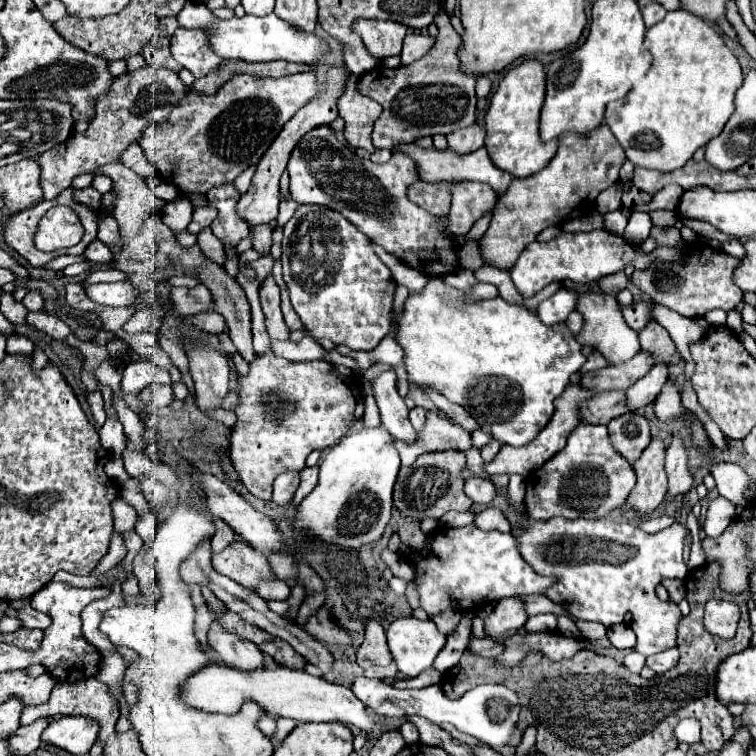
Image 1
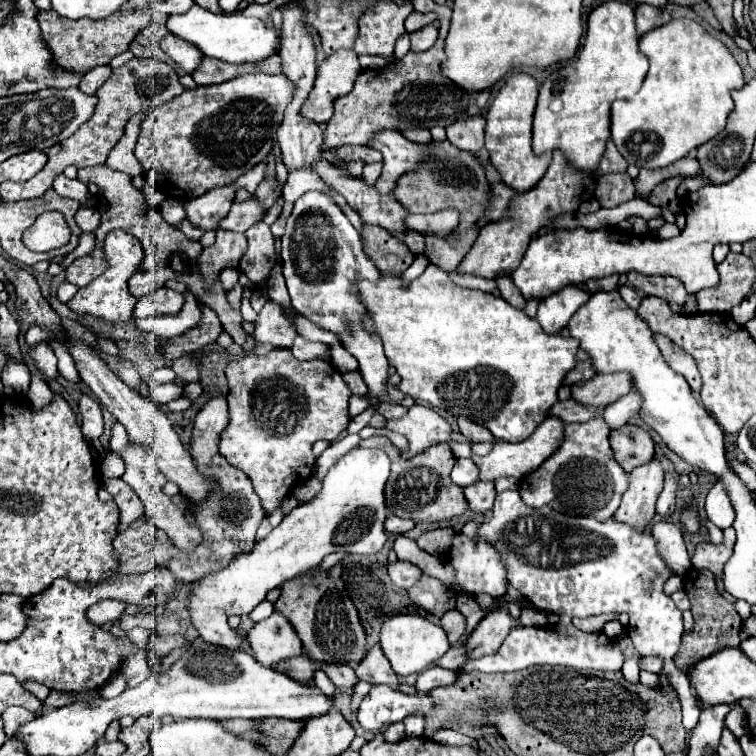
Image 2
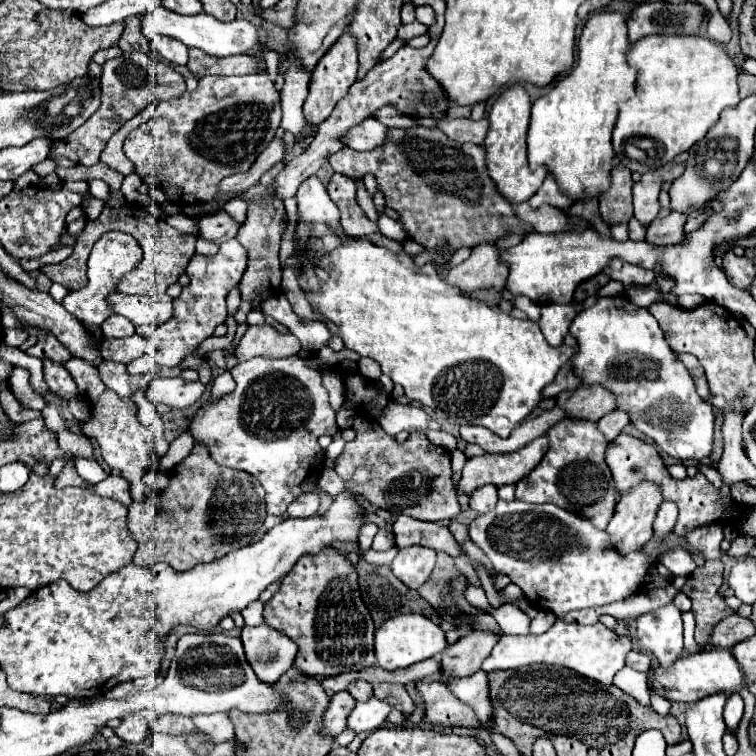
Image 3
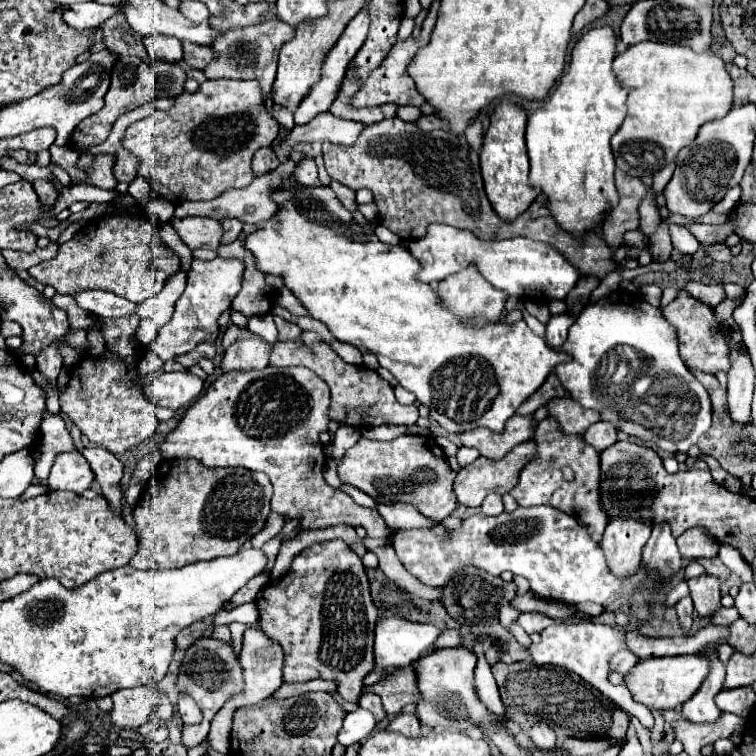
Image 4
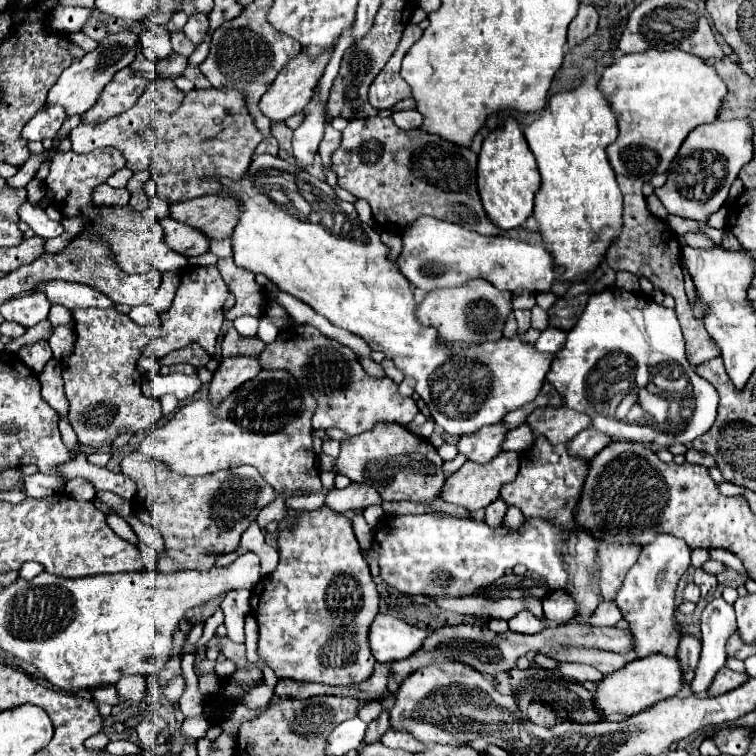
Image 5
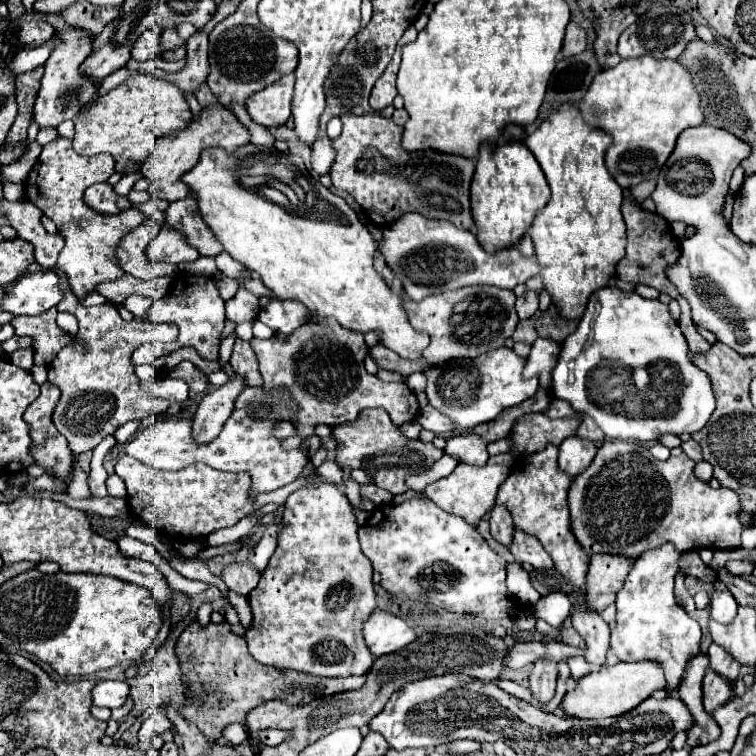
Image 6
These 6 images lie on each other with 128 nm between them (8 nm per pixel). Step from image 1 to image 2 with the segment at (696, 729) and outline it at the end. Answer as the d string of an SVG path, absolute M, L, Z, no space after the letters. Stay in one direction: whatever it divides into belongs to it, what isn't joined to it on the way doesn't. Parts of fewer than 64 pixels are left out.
M508 490L496 496L492 518L480 524L478 538L492 542L492 546L500 552L500 558L508 566L508 582L538 610L546 614L559 615L561 620L558 624L572 624L574 616L588 618L610 612L614 614L626 612L630 616L630 634L638 634L638 638L632 638L634 648L638 650L640 656L660 656L664 664L660 674L668 678L668 684L678 694L686 732L690 732L696 726L696 720L700 716L698 700L692 694L692 688L688 686L686 674L680 672L674 664L674 656L680 648L680 640L684 634L682 612L676 608L676 604L672 604L670 596L662 592L662 586L672 576L672 570L658 554L656 540L652 534L646 532L638 534L636 530L628 528L628 524L620 524L614 520L598 522L594 518L584 518L584 516L566 516L548 506L544 506L544 512L538 512L526 506L516 490Z

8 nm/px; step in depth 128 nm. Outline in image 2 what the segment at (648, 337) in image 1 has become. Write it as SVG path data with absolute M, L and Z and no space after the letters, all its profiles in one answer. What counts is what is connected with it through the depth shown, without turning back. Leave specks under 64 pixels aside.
M656 334L654 338L656 338L656 344L658 344L658 348L660 348L664 360L666 360L678 374L682 374L682 376L688 380L688 384L690 384L690 388L692 388L694 392L700 392L702 380L700 380L700 372L698 372L698 368L696 368L696 360L694 360L690 354L686 354L682 348L678 348L670 338L666 338L666 336L662 336L662 334Z

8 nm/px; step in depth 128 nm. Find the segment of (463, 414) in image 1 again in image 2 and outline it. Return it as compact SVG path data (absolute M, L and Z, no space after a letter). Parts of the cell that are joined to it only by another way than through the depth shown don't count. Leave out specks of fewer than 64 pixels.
M460 416L458 418L458 428L460 428L460 434L464 438L468 438L470 442L492 442L492 444L496 444L494 436L484 426L480 426L480 424L472 422L472 420L466 420L466 418Z

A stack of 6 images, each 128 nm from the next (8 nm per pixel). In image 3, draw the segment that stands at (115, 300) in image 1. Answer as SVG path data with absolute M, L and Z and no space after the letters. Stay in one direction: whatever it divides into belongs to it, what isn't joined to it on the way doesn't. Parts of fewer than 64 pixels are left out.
M108 232L104 234L94 246L92 246L92 252L90 252L90 258L88 258L88 284L80 290L74 290L70 292L64 300L62 300L62 306L74 316L80 320L80 324L84 324L86 328L90 326L101 326L101 324L112 316L114 312L110 310L108 302L106 302L106 296L110 292L114 292L112 286L116 286L116 282L126 274L130 272L142 258L142 252L136 244L136 240L130 236L130 234L124 234L124 232Z

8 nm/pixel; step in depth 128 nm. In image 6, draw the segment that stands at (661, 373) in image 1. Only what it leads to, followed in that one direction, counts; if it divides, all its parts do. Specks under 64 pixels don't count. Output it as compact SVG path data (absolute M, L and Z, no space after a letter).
M578 436L566 438L560 444L560 456L558 456L558 468L562 472L570 472L570 476L578 476L580 472L584 472L590 462L594 460L596 454L596 444Z

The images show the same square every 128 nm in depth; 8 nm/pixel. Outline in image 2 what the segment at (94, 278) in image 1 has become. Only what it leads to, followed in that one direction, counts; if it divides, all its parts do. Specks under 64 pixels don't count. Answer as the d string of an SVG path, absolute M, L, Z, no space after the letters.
M62 282L62 284L58 286L58 290L56 290L56 298L58 298L62 304L66 304L76 292L78 292L76 286L72 286L72 284L68 284L68 282Z

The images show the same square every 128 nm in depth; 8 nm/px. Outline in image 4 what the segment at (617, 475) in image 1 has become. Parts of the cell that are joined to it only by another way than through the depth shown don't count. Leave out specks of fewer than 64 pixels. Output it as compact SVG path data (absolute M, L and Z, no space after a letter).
M544 418L534 432L536 456L522 468L520 482L510 490L520 506L554 506L562 512L576 516L592 540L600 542L602 532L608 524L606 512L600 506L598 480L600 480L600 454L588 446L582 436L566 436L556 426L556 420Z

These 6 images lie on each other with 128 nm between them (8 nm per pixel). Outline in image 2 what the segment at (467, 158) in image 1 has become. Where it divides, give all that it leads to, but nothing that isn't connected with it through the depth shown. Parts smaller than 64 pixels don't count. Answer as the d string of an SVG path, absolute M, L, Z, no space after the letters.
M380 132L380 136L376 136L376 140L372 140L368 146L384 156L384 168L376 182L376 190L380 194L388 194L394 188L394 180L400 174L414 170L430 150L426 144L414 144L406 140L400 132Z

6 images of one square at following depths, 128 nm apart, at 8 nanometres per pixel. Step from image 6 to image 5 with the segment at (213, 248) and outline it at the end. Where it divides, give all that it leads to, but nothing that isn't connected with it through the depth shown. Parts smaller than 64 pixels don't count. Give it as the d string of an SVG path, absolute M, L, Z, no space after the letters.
M200 196L170 204L170 218L204 232L210 240L224 240L234 230L240 206L232 196Z

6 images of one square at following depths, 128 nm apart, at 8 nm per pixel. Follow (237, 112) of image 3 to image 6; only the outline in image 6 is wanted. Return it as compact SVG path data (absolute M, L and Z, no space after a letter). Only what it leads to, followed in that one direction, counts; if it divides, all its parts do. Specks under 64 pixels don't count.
M220 104L204 108L202 114L200 114L200 118L192 120L182 132L160 138L156 142L154 154L140 168L140 172L144 174L144 178L150 182L150 186L148 186L150 198L162 198L162 200L168 200L168 202L174 202L174 200L180 200L180 198L188 198L190 196L190 188L184 182L180 182L180 176L184 172L192 170L192 164L198 162L200 152L204 148L222 146L228 152L232 152L238 146L244 146L248 142L250 142L248 130L238 122L238 118L228 108L224 108Z

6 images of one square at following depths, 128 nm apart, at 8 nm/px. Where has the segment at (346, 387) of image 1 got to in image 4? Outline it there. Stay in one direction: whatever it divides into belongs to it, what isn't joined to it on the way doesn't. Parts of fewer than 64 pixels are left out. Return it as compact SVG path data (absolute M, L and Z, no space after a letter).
M268 366L264 370L246 370L246 372L230 372L230 374L222 374L216 382L210 384L210 388L206 390L206 394L202 398L198 398L182 416L182 420L178 422L178 426L166 436L166 440L158 446L160 454L164 458L180 458L180 460L188 460L188 458L194 458L194 460L200 460L200 464L204 464L206 468L226 468L226 466L244 466L248 470L260 470L264 474L268 474L272 486L274 486L274 496L270 500L270 510L274 514L280 514L284 518L300 518L302 524L306 524L308 528L320 528L320 526L332 526L332 524L350 524L350 526L364 526L368 536L370 538L384 538L386 536L386 528L384 528L384 520L382 516L374 510L374 508L362 508L358 506L348 494L342 494L338 488L332 488L324 482L322 478L322 468L324 468L324 460L326 460L326 452L324 452L324 446L322 442L318 440L318 434L322 430L326 430L326 424L328 424L328 418L326 418L326 412L328 412L328 406L330 406L330 392L328 392L328 386L326 382L322 382L312 370L308 368L302 368L302 366L292 366L292 368L274 368L274 366Z

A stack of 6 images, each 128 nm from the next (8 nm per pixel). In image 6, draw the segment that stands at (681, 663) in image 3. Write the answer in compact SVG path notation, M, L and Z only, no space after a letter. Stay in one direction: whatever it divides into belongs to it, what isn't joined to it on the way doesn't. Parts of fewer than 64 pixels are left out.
M636 662L636 664L604 664L600 670L586 674L584 678L576 680L576 686L566 692L562 700L562 712L572 718L582 720L602 720L608 716L622 716L636 708L642 700L646 700L654 690L664 690L666 680L664 672L654 662Z

